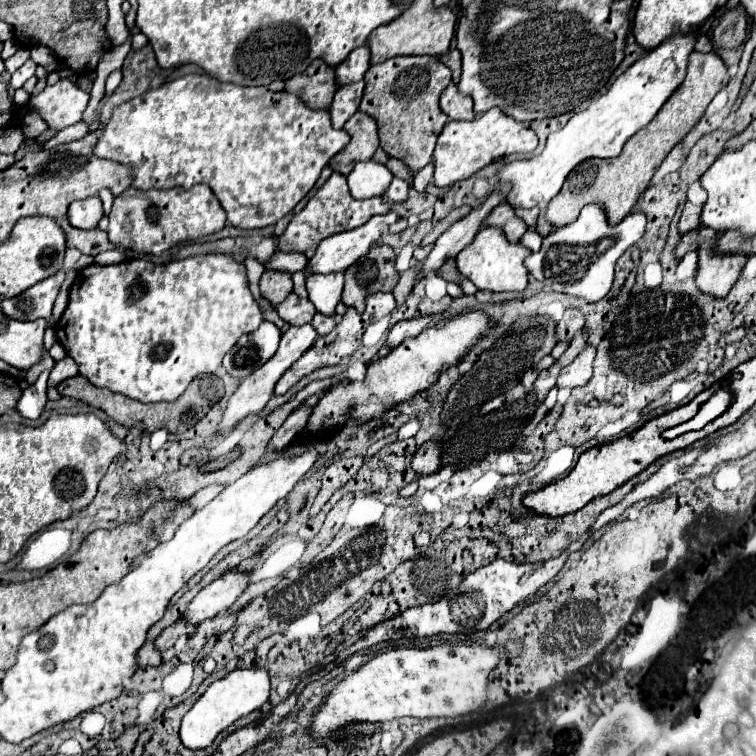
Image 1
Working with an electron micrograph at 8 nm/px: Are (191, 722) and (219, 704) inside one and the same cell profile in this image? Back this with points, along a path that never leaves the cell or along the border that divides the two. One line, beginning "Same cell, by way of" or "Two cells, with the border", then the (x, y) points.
Same cell, by way of (206, 719)

